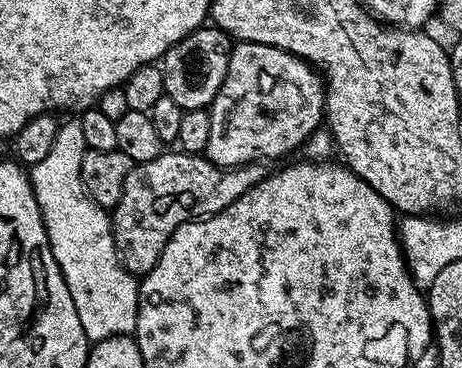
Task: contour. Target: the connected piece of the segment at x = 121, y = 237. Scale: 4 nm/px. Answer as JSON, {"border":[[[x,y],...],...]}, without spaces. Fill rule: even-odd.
{"border":[[[164,150],[157,158],[144,164],[135,164],[131,173],[125,178],[123,193],[119,205],[113,209],[113,231],[115,233],[115,249],[119,251],[119,262],[136,278],[147,275],[149,270],[161,258],[171,235],[188,220],[197,220],[208,216],[216,216],[225,210],[241,194],[245,194],[255,184],[262,182],[265,169],[262,163],[240,164],[237,168],[219,168],[211,163],[206,155],[185,152],[182,150]]]}

